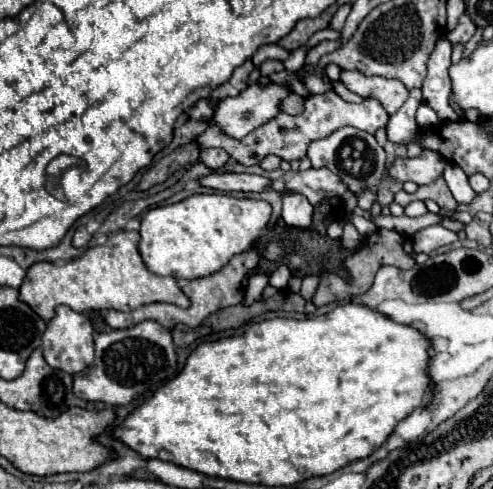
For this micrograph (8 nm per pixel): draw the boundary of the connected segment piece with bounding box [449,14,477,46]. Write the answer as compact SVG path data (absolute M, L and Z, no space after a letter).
M463 14L461 18L459 18L459 24L457 24L457 28L453 30L453 32L449 32L449 40L451 40L451 44L455 46L457 42L469 42L471 40L471 36L475 34L475 24L473 24L473 20L467 16L467 14Z

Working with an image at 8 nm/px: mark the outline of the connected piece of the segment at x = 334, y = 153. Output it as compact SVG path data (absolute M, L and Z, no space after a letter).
M351 126L339 128L321 140L313 140L307 148L307 158L311 160L313 168L327 166L331 172L337 172L337 176L341 176L341 180L345 180L355 194L361 194L367 188L377 190L379 180L385 176L385 170L387 170L385 152L377 144L375 136Z

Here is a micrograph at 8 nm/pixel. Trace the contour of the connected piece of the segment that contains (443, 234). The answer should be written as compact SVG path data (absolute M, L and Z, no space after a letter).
M429 226L429 228L423 228L417 234L413 234L413 248L415 248L417 254L419 252L431 254L435 248L451 244L457 238L459 238L457 232L453 232L453 230L445 228L445 226Z

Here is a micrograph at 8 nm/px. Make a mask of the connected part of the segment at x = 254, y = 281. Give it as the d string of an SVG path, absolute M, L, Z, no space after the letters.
M253 274L249 278L249 284L247 284L245 304L253 304L257 298L261 298L261 294L263 294L267 284L269 284L269 276L267 274Z

